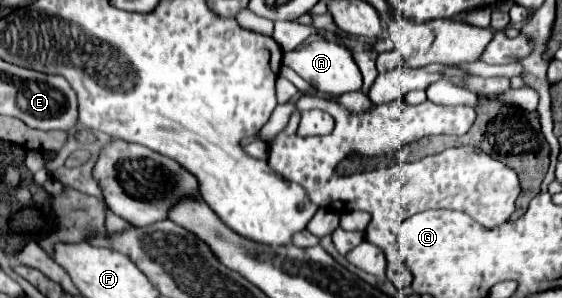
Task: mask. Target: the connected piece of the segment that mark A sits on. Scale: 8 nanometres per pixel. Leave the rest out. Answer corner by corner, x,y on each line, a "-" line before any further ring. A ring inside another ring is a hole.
312,41
308,45
302,45
300,49
294,51
284,51
282,63
286,63
288,67
292,67
308,85
312,85
314,89
318,89
324,95
344,95
350,91
360,91
362,87
362,75
358,65
352,59
352,53
344,47
340,47
338,43
332,41

